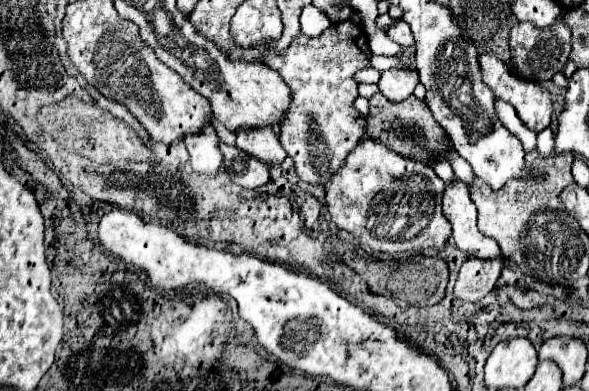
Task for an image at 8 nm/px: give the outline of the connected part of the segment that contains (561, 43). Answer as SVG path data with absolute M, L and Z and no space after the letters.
M560 16L552 26L546 26L546 28L538 28L532 22L520 22L518 26L512 28L510 48L512 48L516 74L526 80L544 82L544 80L550 80L556 72L560 72L568 62L570 48L572 48L572 32L566 26L564 16Z

